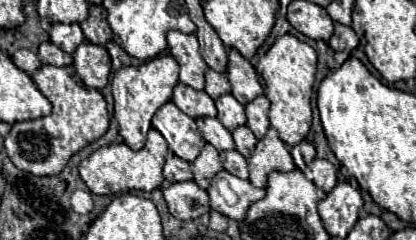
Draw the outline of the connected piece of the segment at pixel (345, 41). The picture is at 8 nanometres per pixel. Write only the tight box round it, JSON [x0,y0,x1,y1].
[329,23,359,51]

